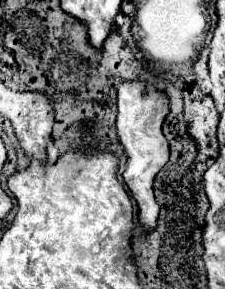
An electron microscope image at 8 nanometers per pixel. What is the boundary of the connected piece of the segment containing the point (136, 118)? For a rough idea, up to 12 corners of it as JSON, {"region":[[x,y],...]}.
{"region":[[120,83],[116,135],[138,225],[156,227],[152,183],[170,147],[168,99]]}

